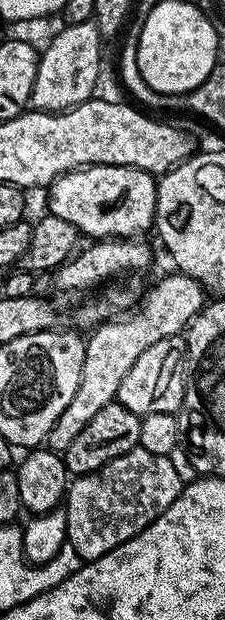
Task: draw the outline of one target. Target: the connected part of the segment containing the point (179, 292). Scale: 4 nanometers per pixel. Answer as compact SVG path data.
M177 271L171 274L171 277L160 278L143 295L142 302L131 313L101 322L91 332L95 333L85 338L84 367L80 371L76 395L72 395L72 403L68 403L64 411L60 411L60 419L56 419L45 440L45 444L54 452L65 454L72 439L76 439L76 435L80 435L80 431L88 427L90 420L100 412L100 407L115 404L124 375L132 371L132 363L136 363L136 359L140 359L140 355L144 355L144 351L152 347L152 343L179 336L198 316L202 306L207 304L208 297L201 283Z

